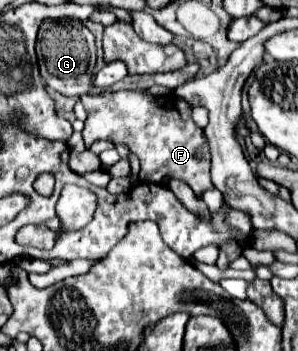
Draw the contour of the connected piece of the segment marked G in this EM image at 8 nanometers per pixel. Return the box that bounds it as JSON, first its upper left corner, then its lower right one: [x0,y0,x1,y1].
[37,19,101,95]

